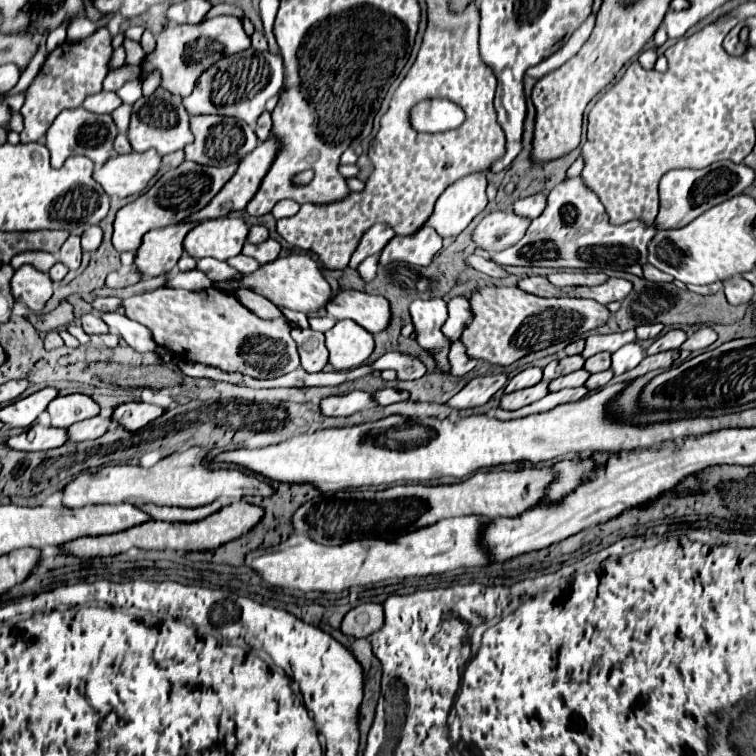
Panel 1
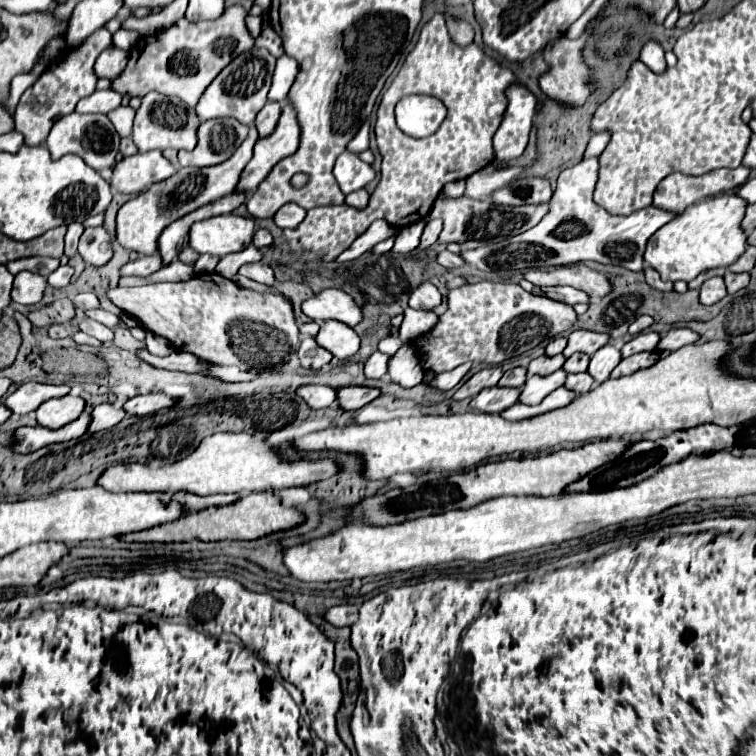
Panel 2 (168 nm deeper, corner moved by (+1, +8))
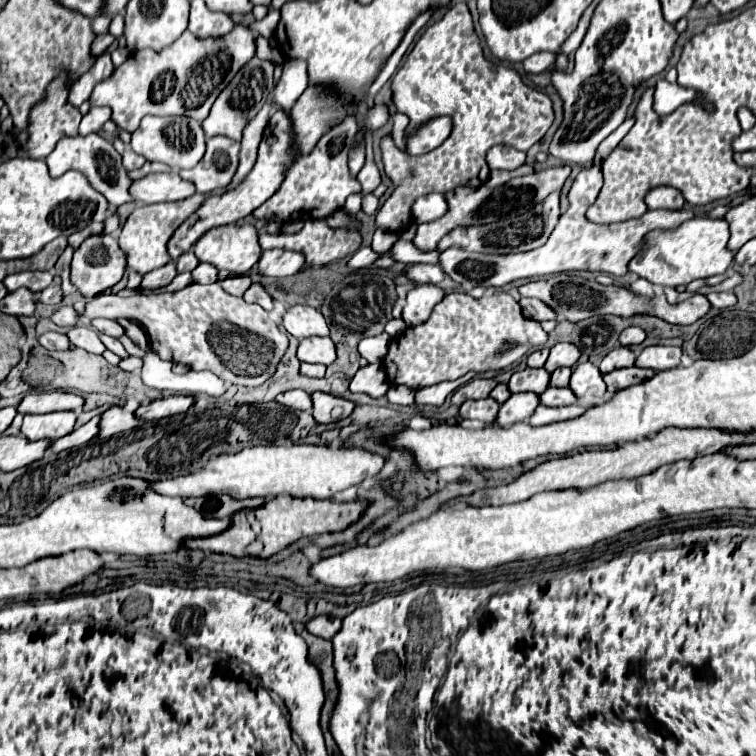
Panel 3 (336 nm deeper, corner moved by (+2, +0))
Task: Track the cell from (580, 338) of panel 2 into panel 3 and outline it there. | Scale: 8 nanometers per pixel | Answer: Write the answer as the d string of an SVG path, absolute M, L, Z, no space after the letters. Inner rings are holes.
M556 343L554 347L550 347L550 355L544 363L544 369L548 373L552 373L558 367L572 367L580 357L580 349L572 343Z

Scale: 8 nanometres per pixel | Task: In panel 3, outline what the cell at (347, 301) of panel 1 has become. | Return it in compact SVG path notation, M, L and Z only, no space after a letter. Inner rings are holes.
M294 305L282 317L282 329L298 341L306 337L322 337L328 333L328 321L310 305Z

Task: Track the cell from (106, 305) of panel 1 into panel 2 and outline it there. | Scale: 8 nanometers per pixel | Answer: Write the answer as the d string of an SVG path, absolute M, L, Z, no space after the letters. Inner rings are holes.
M79 293L73 295L73 305L87 311L87 309L97 309L99 307L99 299L95 293Z

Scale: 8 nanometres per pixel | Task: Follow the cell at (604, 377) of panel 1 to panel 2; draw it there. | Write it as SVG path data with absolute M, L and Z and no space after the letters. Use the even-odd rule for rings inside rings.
M573 373L573 375L567 377L565 387L571 389L571 391L575 391L577 395L581 395L581 393L587 393L593 387L593 383L595 383L595 379L589 377L587 373Z

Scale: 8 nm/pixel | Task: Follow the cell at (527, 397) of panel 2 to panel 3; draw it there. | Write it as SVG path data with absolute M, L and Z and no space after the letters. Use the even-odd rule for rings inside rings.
M534 393L510 395L510 399L500 405L496 425L498 427L510 427L514 423L528 421L536 407L538 407L538 395L534 395Z

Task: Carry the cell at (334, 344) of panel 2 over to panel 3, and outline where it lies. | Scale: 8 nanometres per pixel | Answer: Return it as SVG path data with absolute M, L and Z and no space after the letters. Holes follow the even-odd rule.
M308 337L300 341L296 357L302 363L330 365L336 359L336 347L330 341L330 337Z

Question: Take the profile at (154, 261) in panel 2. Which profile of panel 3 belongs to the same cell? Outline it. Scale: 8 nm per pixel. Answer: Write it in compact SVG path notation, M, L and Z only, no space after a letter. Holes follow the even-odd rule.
M170 261L170 263L164 265L162 269L154 269L152 273L146 273L146 277L142 279L140 289L142 289L142 291L162 289L162 287L166 287L176 275L178 275L178 273L176 273L176 261Z

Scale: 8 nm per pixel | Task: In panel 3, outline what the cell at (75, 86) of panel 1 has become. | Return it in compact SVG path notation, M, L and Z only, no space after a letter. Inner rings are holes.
M62 73L56 81L50 83L48 91L46 91L46 99L42 103L38 103L32 111L30 111L30 125L28 125L28 133L30 133L30 139L26 143L26 153L28 157L32 159L44 159L48 157L56 143L62 139L62 137L74 137L78 135L78 123L82 119L80 111L74 109L70 103L68 103L68 75Z

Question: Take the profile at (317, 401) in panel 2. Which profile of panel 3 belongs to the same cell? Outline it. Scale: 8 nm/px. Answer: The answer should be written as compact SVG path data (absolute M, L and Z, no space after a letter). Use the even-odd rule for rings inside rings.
M292 389L292 391L284 391L284 393L278 393L274 397L274 401L286 405L286 407L292 407L292 409L302 409L302 411L310 411L310 395L304 393L302 389Z

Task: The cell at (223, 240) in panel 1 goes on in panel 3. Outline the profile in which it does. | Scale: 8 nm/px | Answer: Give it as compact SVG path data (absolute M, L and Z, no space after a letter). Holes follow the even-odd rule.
M224 225L214 227L198 239L194 253L202 263L224 269L230 275L248 273L260 259L258 231L254 225Z

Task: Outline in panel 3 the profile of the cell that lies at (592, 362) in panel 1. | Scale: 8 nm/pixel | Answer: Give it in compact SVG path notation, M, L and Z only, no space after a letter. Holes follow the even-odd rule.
M568 367L556 369L556 371L552 373L552 377L550 377L550 385L552 385L552 387L568 387L570 375L572 375L572 369L568 369Z

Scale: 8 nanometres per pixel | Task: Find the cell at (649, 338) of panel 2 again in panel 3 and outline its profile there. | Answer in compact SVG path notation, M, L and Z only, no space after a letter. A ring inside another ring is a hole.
M616 347L616 349L612 349L612 351L600 361L598 369L600 369L602 375L606 375L606 373L610 373L610 371L614 371L614 369L632 367L634 361L636 361L636 355L634 355L628 347Z

